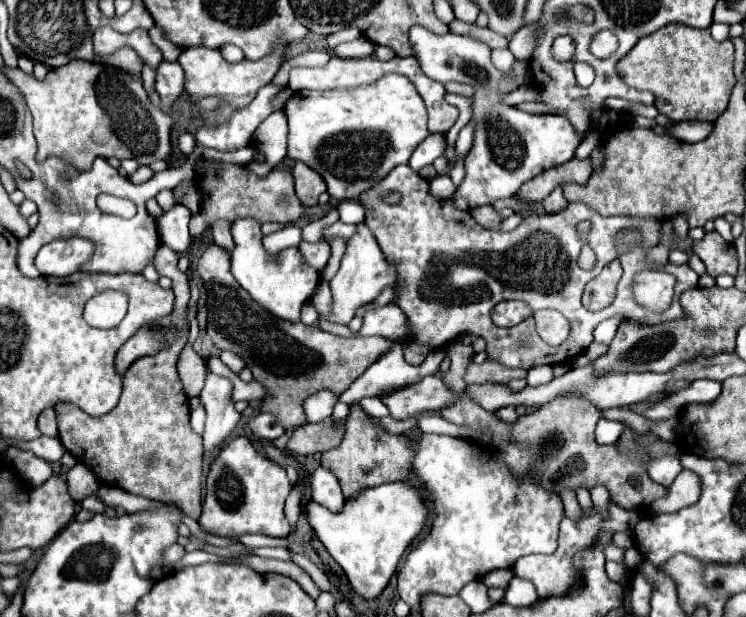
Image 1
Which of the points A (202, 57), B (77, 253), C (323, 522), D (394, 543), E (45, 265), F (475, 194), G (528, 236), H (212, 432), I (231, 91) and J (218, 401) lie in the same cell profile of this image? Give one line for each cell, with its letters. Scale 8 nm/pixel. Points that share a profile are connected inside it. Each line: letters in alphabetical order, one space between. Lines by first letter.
A I
B E
C D
F
G
H J

